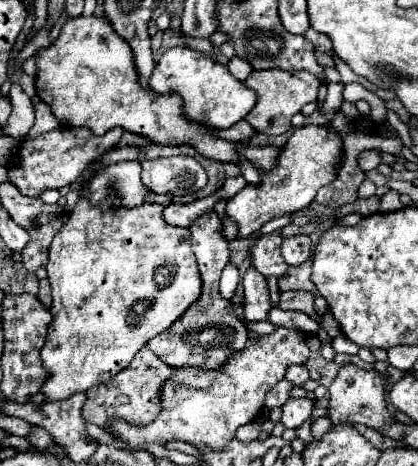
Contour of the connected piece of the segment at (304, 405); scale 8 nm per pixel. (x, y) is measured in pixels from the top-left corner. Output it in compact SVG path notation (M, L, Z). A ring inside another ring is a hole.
M289 398L283 406L281 424L285 428L299 428L303 422L309 420L313 410L313 402L309 398Z

